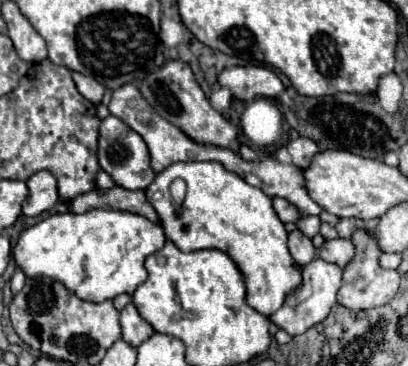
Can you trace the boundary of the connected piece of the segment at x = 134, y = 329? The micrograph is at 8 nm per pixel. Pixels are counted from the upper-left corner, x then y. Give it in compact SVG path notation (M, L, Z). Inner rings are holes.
M132 301L120 311L120 325L122 325L122 339L128 341L132 347L138 347L154 333L152 325L140 317Z

